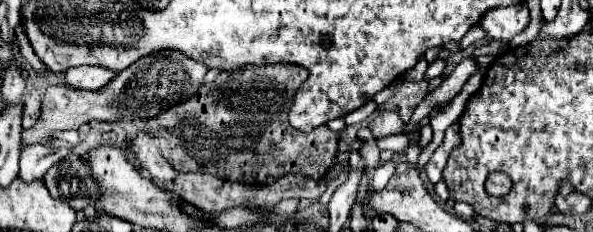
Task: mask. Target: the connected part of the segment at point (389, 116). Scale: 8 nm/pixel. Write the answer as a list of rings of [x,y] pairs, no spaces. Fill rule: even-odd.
[[[383,111],[371,121],[371,133],[381,139],[385,135],[397,135],[397,133],[403,133],[403,119],[396,111]]]

